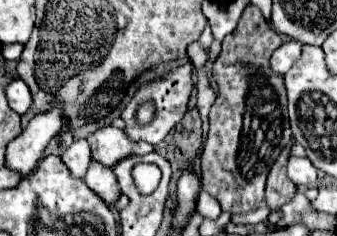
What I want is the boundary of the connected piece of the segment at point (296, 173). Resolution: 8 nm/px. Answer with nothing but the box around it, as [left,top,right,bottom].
[288,156,316,184]

